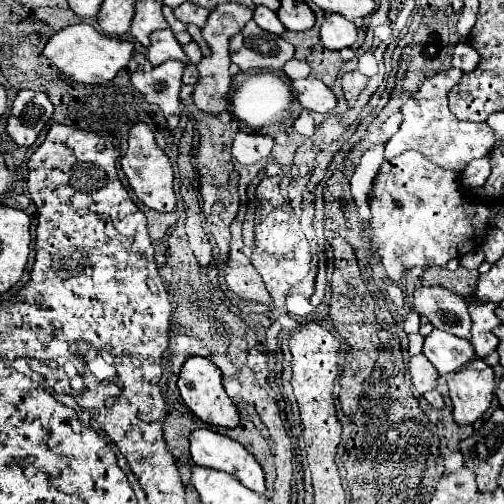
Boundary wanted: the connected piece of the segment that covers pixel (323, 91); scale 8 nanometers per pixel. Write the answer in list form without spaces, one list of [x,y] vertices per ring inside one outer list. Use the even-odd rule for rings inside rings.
[[[304,78],[304,80],[296,80],[292,82],[294,86],[294,94],[298,98],[298,102],[312,112],[330,112],[336,106],[336,96],[334,92],[318,78]]]

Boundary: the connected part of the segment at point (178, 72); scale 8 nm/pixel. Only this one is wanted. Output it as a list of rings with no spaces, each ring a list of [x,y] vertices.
[[[178,60],[162,62],[154,66],[150,72],[134,72],[132,84],[142,96],[150,102],[160,106],[168,128],[176,128],[180,120],[180,86],[182,86],[182,70],[184,64]]]

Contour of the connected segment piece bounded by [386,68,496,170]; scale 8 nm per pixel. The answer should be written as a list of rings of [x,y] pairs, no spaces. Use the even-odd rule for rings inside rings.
[[[450,68],[438,72],[420,86],[420,90],[402,106],[404,120],[400,130],[388,140],[386,158],[394,158],[406,150],[418,150],[440,168],[464,170],[470,160],[482,158],[494,148],[494,130],[486,122],[462,122],[456,120],[456,116],[448,110],[448,92],[458,84],[460,78],[462,72]]]

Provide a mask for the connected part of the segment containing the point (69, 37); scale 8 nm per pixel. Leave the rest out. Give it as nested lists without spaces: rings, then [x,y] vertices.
[[[74,24],[74,26],[62,28],[44,46],[44,56],[66,76],[70,76],[72,80],[82,82],[82,84],[102,84],[102,82],[112,80],[116,76],[116,72],[122,70],[130,62],[132,52],[134,52],[132,42],[108,38],[108,36],[96,32],[88,24]]]

